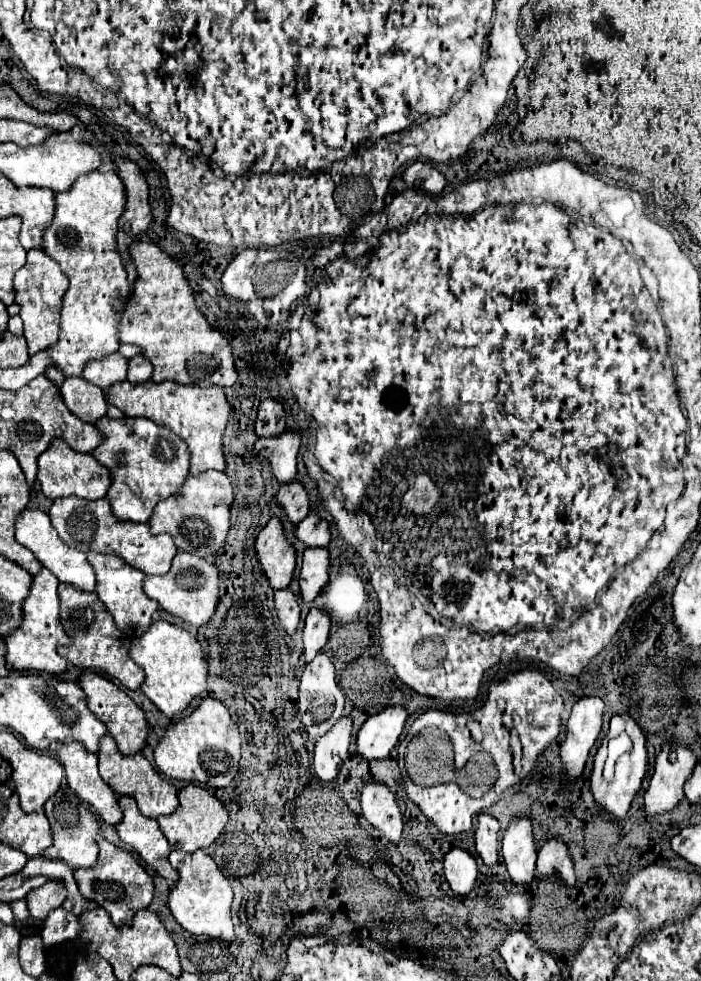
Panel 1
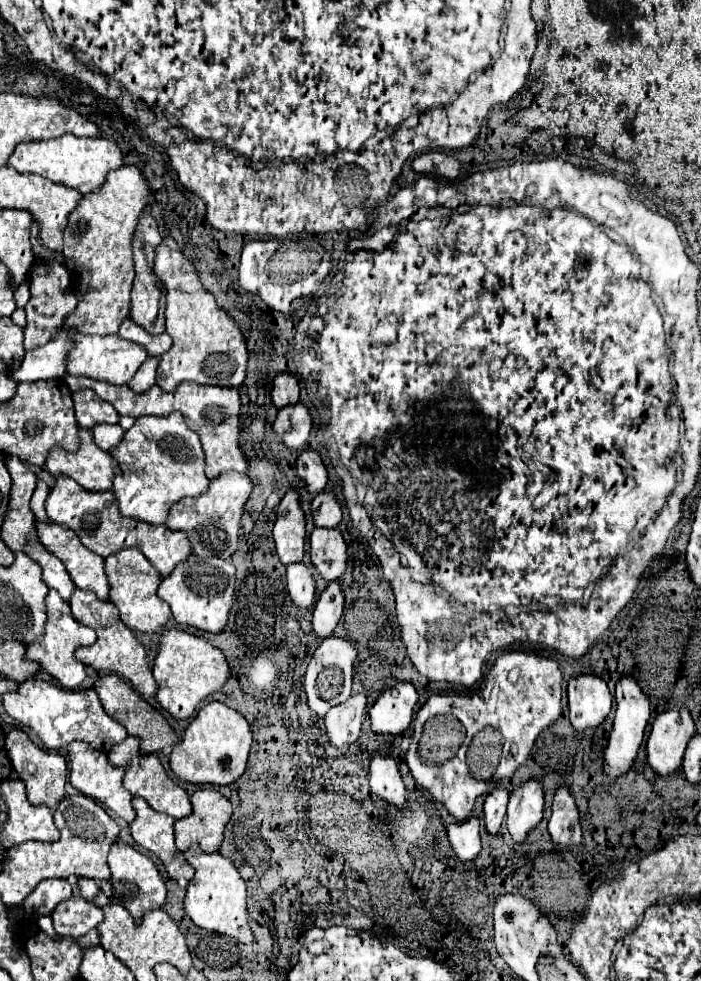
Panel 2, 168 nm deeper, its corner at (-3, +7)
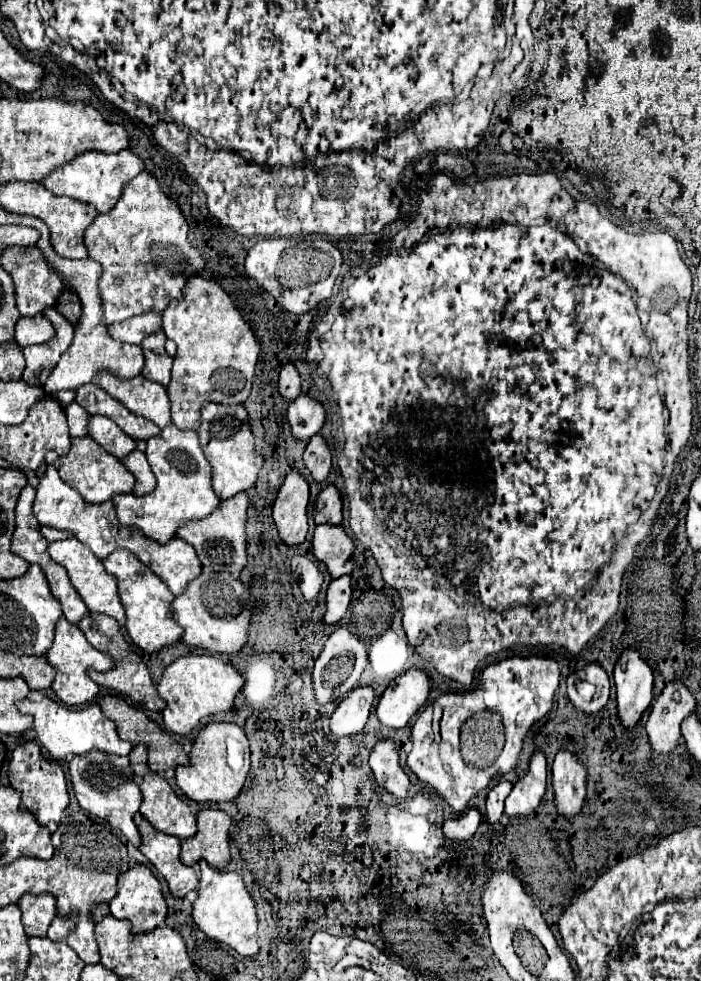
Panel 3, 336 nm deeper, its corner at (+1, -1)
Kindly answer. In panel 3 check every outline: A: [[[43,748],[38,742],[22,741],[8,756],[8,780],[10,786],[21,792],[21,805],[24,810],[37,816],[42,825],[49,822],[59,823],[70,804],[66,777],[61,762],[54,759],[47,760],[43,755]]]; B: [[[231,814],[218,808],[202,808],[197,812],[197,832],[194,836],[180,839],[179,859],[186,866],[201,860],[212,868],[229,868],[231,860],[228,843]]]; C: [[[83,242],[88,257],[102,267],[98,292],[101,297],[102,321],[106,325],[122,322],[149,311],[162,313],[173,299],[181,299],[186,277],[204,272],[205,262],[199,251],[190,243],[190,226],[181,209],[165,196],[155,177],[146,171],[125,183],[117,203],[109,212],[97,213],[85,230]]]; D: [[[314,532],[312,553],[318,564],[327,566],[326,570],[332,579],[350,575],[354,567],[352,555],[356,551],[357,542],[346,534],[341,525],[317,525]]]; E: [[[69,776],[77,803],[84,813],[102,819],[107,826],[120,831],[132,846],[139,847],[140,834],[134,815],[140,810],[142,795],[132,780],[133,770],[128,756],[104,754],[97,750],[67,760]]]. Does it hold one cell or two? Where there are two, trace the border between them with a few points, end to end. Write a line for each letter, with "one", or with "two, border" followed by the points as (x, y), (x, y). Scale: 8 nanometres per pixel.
A: one
B: one
C: one
D: one
E: one

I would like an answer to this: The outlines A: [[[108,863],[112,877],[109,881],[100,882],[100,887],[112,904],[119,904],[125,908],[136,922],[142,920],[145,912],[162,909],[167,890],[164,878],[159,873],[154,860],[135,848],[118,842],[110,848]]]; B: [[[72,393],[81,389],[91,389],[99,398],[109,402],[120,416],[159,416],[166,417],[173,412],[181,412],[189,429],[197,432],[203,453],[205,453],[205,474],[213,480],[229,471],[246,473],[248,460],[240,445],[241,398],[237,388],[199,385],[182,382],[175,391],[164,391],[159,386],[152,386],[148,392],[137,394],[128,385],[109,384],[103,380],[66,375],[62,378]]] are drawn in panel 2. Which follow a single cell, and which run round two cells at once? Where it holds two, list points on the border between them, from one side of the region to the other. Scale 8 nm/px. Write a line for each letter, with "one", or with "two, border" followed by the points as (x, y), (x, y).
A: one
B: one

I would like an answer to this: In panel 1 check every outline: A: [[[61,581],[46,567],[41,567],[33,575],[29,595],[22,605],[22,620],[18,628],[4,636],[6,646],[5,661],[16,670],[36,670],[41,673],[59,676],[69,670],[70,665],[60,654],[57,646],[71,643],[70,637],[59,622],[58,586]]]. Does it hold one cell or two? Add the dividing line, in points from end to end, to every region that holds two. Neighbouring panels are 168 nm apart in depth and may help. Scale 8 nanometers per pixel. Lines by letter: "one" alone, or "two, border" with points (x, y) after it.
A: one

